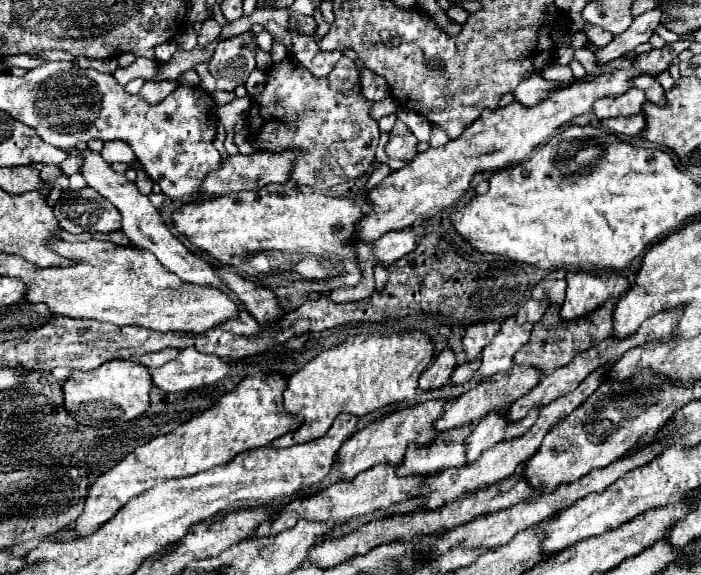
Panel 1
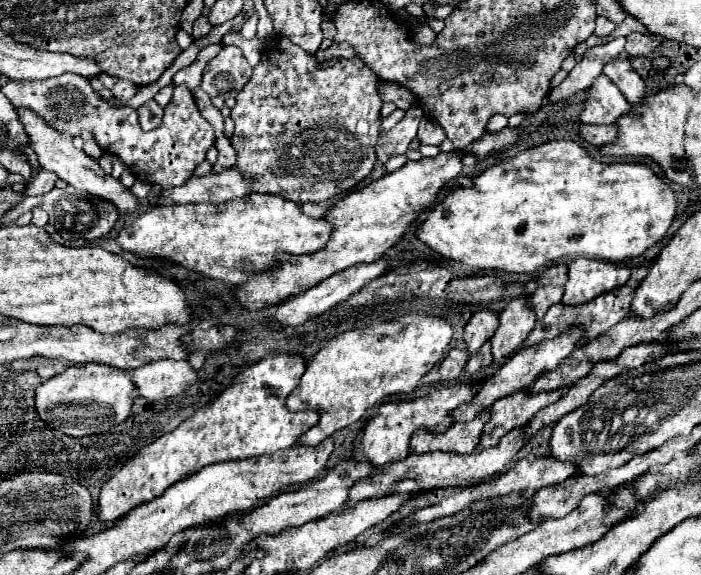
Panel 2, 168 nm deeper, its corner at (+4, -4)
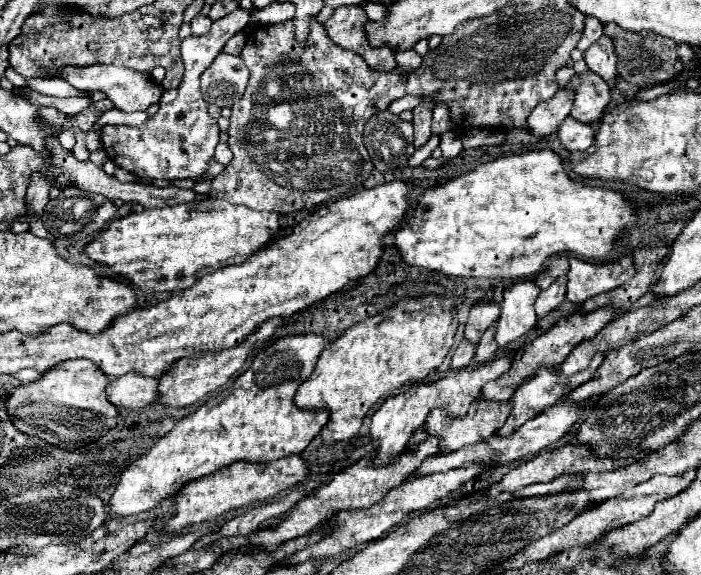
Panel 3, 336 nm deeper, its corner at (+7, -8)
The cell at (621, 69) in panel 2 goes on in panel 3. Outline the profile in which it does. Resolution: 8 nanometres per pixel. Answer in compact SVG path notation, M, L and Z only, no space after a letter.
M602 36L600 42L594 42L584 52L584 60L592 72L600 74L608 82L610 88L618 86L618 66L616 66L618 62L616 62L616 52L614 52L612 40Z

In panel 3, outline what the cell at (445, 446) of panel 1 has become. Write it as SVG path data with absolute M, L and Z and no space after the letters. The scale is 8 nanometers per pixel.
M474 400L470 404L470 410L466 416L462 418L448 418L444 412L440 410L434 410L428 414L426 422L424 422L424 428L438 438L438 450L440 452L456 452L456 450L462 450L466 446L472 446L476 442L482 442L486 438L490 438L498 428L504 426L508 414L510 414L510 408L508 402L492 402L492 400Z

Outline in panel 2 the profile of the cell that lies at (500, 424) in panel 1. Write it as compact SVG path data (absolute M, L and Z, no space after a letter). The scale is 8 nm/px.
M521 390L499 398L491 406L491 420L481 438L503 438L513 428L527 424L543 408L543 394L549 392L527 394L527 390Z

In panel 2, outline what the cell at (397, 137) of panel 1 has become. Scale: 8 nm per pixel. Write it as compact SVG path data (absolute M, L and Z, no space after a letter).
M411 108L407 110L405 118L401 122L397 122L389 132L381 132L379 142L377 142L377 158L379 162L387 162L391 156L399 156L405 154L411 140L417 136L417 126L419 120L423 118L423 110Z

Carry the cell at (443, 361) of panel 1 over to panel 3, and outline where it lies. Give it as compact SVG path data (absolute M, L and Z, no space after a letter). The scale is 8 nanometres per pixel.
M464 340L464 342L456 348L456 352L454 352L454 356L452 356L452 368L454 368L454 370L466 368L466 366L472 362L474 350L476 350L476 346L470 344L468 340Z

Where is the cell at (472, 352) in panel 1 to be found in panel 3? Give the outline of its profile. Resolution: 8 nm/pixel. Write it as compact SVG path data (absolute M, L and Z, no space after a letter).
M478 302L472 310L470 310L470 316L468 316L468 322L466 322L466 340L476 344L480 340L480 336L496 324L496 318L500 316L500 308L492 302Z

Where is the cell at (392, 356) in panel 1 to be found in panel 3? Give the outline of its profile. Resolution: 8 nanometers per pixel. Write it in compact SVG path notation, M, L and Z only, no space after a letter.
M424 296L424 298L410 298L410 300L400 300L392 308L386 308L384 312L370 316L348 330L342 332L318 358L318 364L312 372L312 376L306 378L306 382L300 384L300 390L294 396L294 404L300 410L328 410L330 420L320 430L322 442L338 442L338 440L348 440L358 434L362 420L366 412L376 404L380 398L386 398L394 394L398 388L402 388L408 382L420 382L428 376L430 370L438 368L442 360L446 358L448 350L454 344L454 334L458 328L458 322L454 320L452 308L446 304L452 304L446 298L438 296Z

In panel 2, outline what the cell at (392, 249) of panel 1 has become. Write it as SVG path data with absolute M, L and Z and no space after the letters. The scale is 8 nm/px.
M379 260L379 262L375 262L375 264L355 264L353 268L347 268L347 270L339 272L339 274L327 278L325 282L313 286L313 288L307 290L305 294L297 296L297 298L291 298L289 302L283 302L283 304L275 310L273 320L279 324L279 328L285 328L285 326L299 326L299 324L311 320L311 318L317 318L317 316L325 314L327 310L333 310L339 302L345 302L351 294L359 292L371 278L377 278L379 274L383 274L385 268L387 268L387 264L385 264L383 260Z

